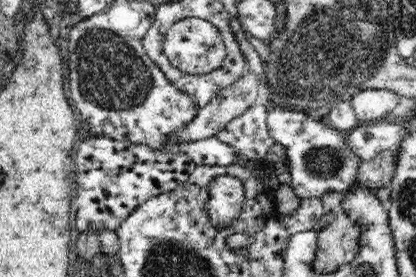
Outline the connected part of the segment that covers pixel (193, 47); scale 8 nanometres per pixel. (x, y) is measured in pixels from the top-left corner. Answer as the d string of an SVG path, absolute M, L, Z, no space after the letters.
M197 18L184 19L174 23L174 26L165 35L163 50L174 67L192 75L207 74L218 69L227 54L222 36L215 27L207 21Z

